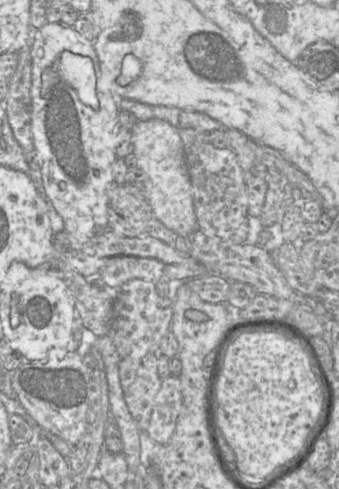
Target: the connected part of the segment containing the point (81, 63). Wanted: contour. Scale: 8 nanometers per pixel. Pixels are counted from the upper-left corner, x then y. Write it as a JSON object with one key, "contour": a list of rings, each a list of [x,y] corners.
{"contour":[[[63,51],[57,60],[56,69],[61,79],[77,92],[83,104],[94,110],[99,108],[96,75],[89,57]]]}

